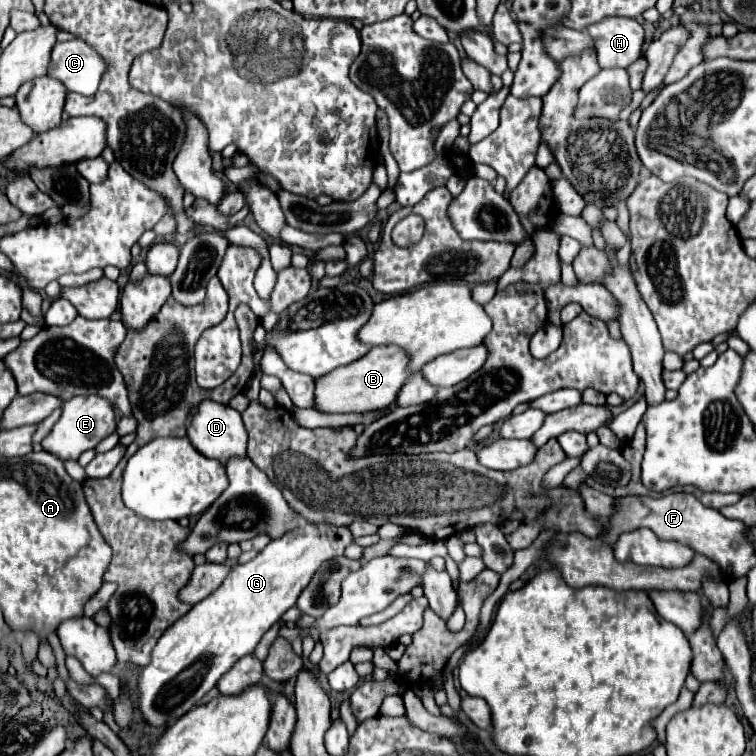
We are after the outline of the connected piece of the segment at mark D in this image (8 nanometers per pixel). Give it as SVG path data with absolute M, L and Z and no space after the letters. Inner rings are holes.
M202 401L198 405L198 409L192 413L190 421L188 421L188 439L192 441L192 445L206 457L210 459L218 459L224 467L228 465L230 459L234 457L246 457L246 445L248 445L248 435L246 429L242 425L240 413L234 411L228 405L220 405L216 401Z

